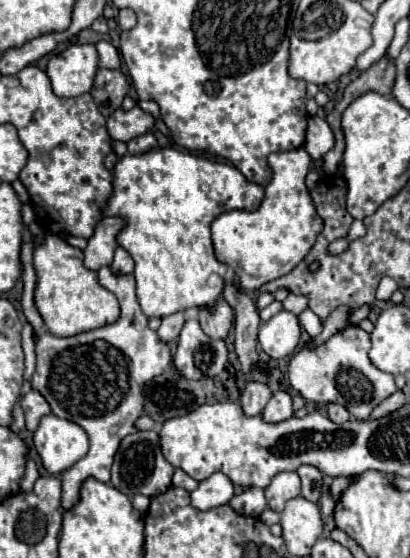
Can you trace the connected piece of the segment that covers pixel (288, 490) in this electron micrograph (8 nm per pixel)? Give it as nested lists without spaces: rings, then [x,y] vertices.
[[[282,472],[272,478],[270,486],[264,490],[268,508],[274,512],[282,512],[284,504],[296,496],[300,496],[300,478],[296,472]]]

